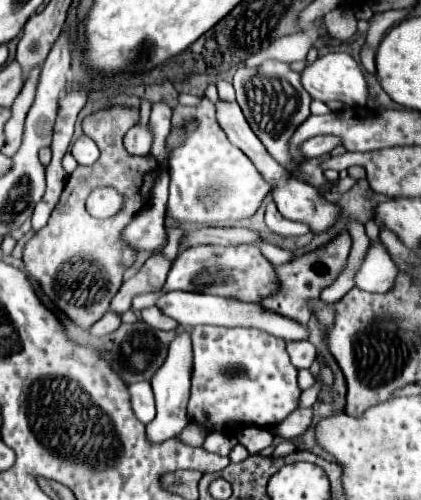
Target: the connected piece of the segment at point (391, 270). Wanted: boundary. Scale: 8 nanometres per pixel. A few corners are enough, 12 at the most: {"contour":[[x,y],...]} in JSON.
{"contour":[[381,240],[371,242],[355,272],[355,286],[385,292],[397,266]]}

